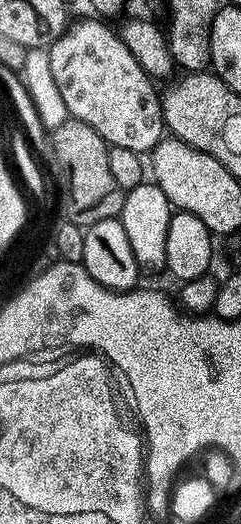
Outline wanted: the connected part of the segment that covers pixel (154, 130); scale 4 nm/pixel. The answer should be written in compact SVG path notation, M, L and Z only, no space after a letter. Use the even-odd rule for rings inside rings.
M101 18L71 22L48 50L53 80L71 119L92 125L110 147L132 149L145 156L164 138L160 91L155 80L132 57L121 34Z

